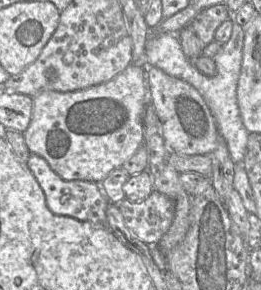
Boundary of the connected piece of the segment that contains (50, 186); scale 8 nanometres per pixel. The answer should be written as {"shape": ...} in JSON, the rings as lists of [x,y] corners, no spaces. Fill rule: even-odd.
{"shape":[[[36,154],[30,155],[26,165],[42,189],[46,205],[53,214],[94,226],[106,227],[106,210],[110,202],[100,184],[83,180],[66,181],[51,169],[43,157]]]}

